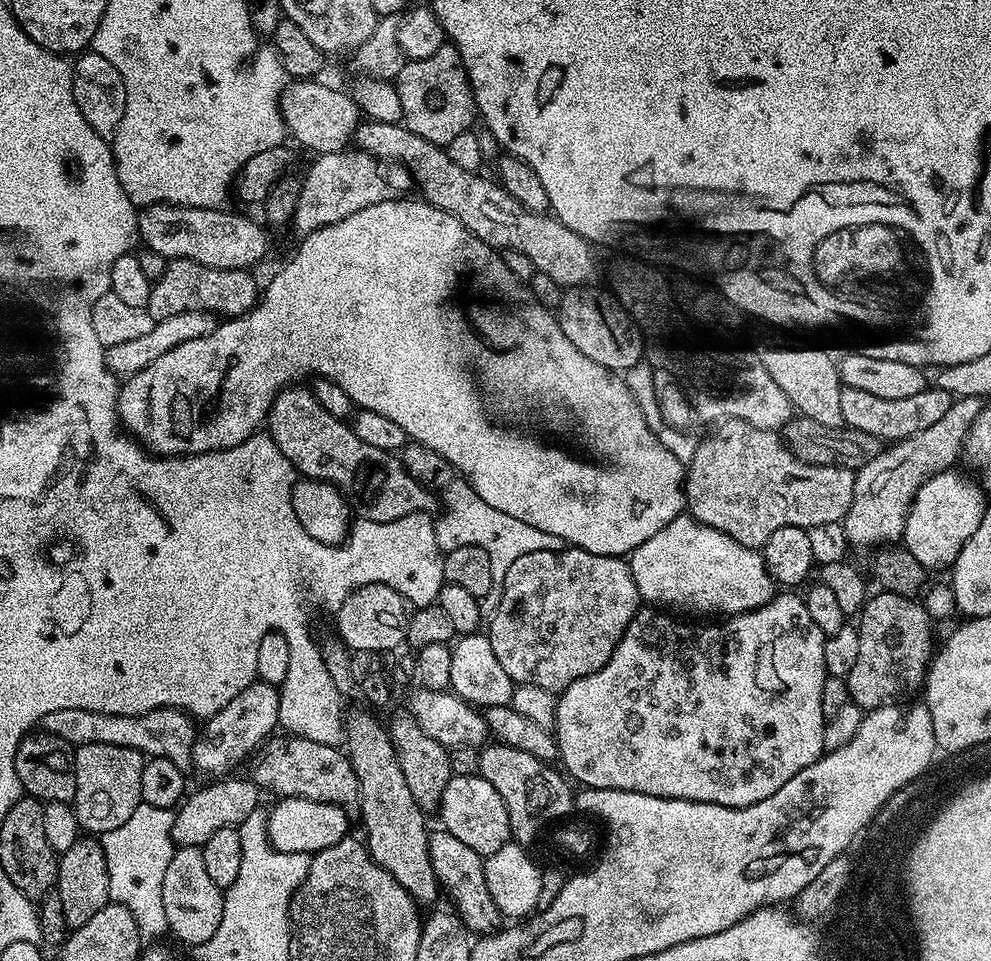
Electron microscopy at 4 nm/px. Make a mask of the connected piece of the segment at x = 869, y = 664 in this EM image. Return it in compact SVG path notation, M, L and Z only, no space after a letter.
M883 590L869 595L865 600L863 608L858 613L858 659L854 661L854 667L850 669L847 676L848 694L851 703L865 710L883 708L891 705L896 696L896 688L904 687L906 691L912 692L921 687L924 677L928 675L928 665L932 662L934 655L934 644L932 648L932 625L934 620L919 599L903 597L901 594L885 592Z

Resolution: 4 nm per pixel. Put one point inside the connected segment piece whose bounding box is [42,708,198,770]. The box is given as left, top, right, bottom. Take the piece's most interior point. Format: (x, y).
(171, 733)

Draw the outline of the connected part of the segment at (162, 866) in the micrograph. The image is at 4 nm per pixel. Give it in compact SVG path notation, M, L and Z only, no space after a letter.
M143 802L114 830L99 837L106 854L106 870L110 874L109 901L126 906L138 922L141 937L160 936L169 931L165 907L162 904L162 882L170 855L170 833L175 811Z

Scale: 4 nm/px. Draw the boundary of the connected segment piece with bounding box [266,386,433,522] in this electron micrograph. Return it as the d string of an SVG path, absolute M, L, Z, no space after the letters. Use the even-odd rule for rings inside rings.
M289 386L276 395L268 412L266 432L301 477L324 480L339 488L355 507L357 504L364 511L361 513L366 520L394 522L411 512L433 511L433 493L414 482L393 453L362 442L345 421L322 410L311 390L300 387L304 386Z

